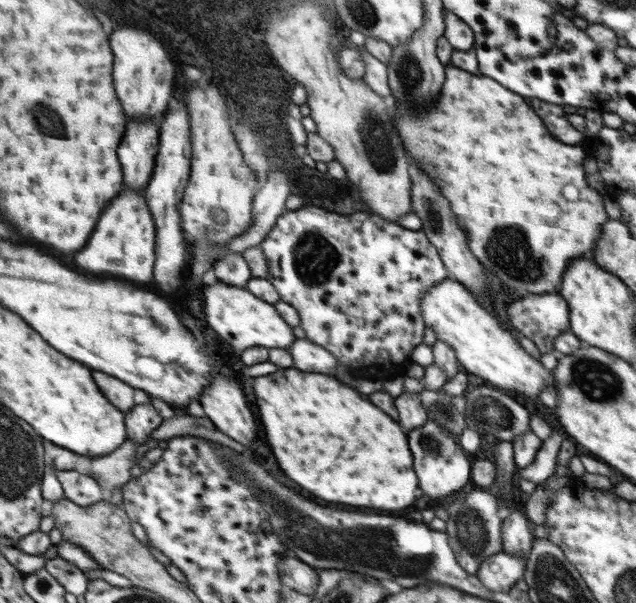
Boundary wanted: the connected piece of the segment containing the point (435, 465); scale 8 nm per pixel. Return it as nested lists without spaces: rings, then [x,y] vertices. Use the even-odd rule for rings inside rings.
[[[434,420],[426,421],[420,428],[408,434],[408,442],[414,454],[414,470],[418,474],[418,484],[422,492],[432,500],[448,500],[470,482],[470,470],[474,470],[474,466],[462,452],[462,446],[454,442],[452,434],[446,434],[446,429],[438,424]]]

